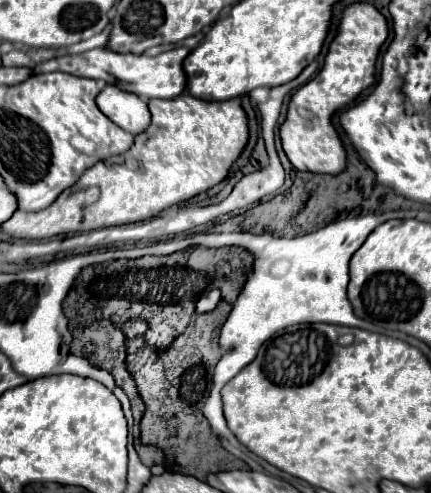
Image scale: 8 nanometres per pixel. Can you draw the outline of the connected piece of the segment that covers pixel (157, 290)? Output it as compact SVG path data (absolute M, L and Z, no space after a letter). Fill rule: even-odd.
M190 247L184 251L176 251L172 255L162 257L140 257L140 259L118 259L94 267L86 267L76 279L74 289L64 299L64 315L68 317L68 329L74 337L70 353L86 357L94 367L106 369L114 375L118 387L122 387L130 399L134 418L134 447L144 465L152 467L156 463L164 463L164 453L158 447L142 445L140 440L140 421L144 415L144 403L136 391L134 379L126 371L126 335L122 331L124 323L130 319L142 319L148 323L148 331L144 339L148 347L154 351L164 351L172 345L176 337L180 337L192 315L196 313L196 301L202 293L212 287L222 287L224 281L224 301L234 303L248 273L254 265L254 255L242 247L222 247L222 249L206 249L206 247Z

